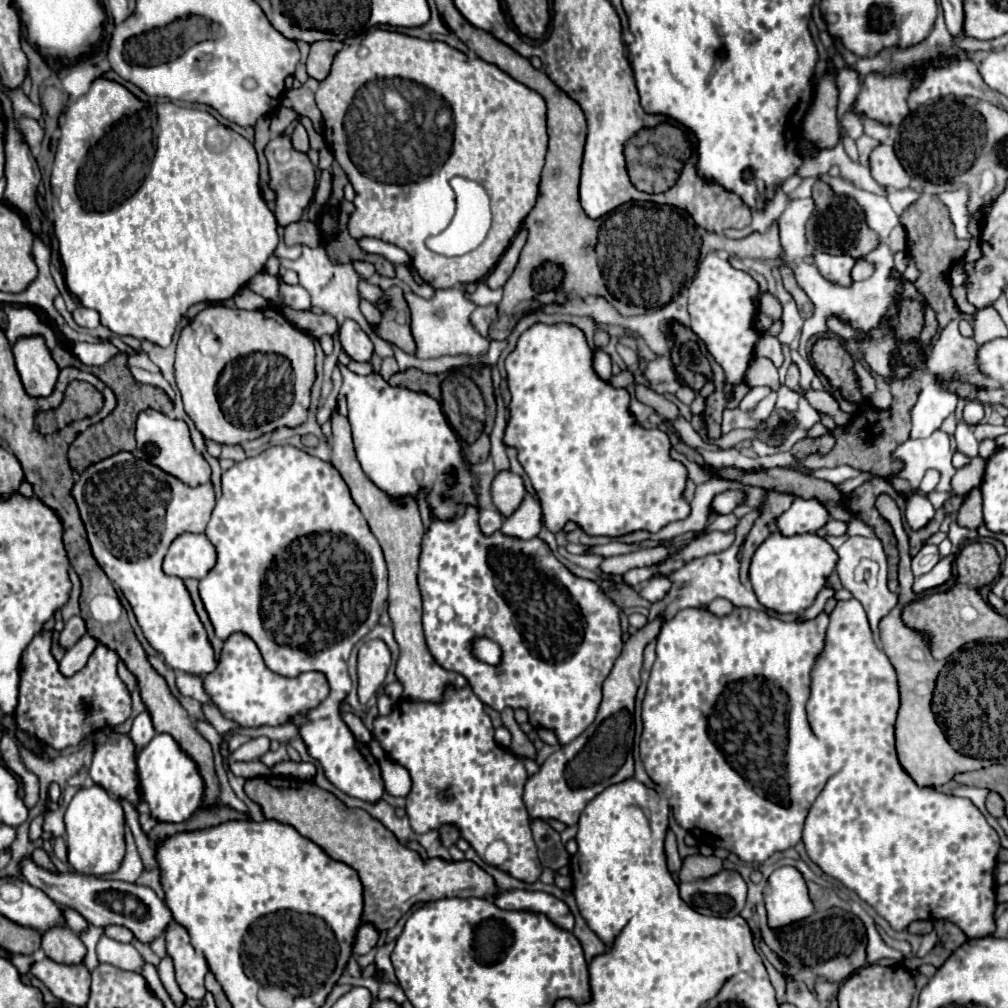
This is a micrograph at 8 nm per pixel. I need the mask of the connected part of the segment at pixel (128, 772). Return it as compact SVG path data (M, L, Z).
M106 726L102 730L96 730L92 734L92 740L94 740L94 756L90 764L90 778L96 784L100 784L110 796L126 798L136 804L138 802L136 800L136 750L130 736L124 736Z

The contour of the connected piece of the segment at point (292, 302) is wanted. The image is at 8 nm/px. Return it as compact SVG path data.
M280 280L280 294L284 296L284 306L294 310L310 310L310 296L302 286L288 286Z

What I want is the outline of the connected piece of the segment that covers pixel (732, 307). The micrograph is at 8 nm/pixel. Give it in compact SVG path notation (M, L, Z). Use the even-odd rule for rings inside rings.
M708 254L702 260L688 290L688 312L692 318L690 330L706 344L712 358L724 368L728 396L732 396L732 386L744 380L744 370L752 358L754 344L760 338L760 334L752 328L756 294L758 284L746 272L732 268L728 260L714 254Z

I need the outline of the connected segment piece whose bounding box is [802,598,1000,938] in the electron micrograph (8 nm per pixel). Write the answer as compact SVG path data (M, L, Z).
M850 598L846 602L838 602L836 608L832 610L828 632L826 632L826 646L824 646L824 652L820 654L820 660L816 662L816 668L812 670L810 690L812 690L810 700L806 704L810 728L812 728L812 732L814 732L817 739L824 740L824 742L828 742L830 747L834 747L834 751L827 751L829 757L826 758L828 758L829 763L822 764L822 768L832 768L832 762L834 762L834 766L838 766L838 770L826 782L824 790L820 792L820 796L816 798L816 802L812 804L812 808L808 812L808 818L806 818L806 824L804 824L804 836L802 836L808 856L822 868L824 874L840 880L846 888L854 890L862 900L866 900L866 904L870 904L882 918L886 918L894 930L904 930L914 920L944 918L944 920L954 922L968 938L990 936L996 930L992 914L994 914L994 908L996 908L994 868L996 868L996 854L1000 850L998 834L988 826L986 818L980 814L980 810L970 800L946 796L946 794L942 794L934 788L918 788L916 782L898 764L896 750L894 750L894 724L896 724L896 714L898 714L898 706L900 706L896 672L894 672L894 666L890 664L888 656L874 644L872 630L868 626L868 618L864 616L864 608L860 608L860 602L856 598Z

